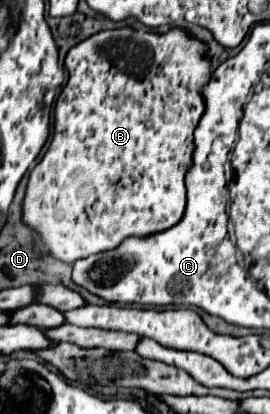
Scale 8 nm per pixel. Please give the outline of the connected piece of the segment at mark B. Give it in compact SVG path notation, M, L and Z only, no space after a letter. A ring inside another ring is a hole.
M175 28L167 34L155 34L149 30L105 30L91 38L87 38L83 44L75 46L67 58L65 66L69 70L69 80L65 88L61 90L55 106L55 136L49 144L49 150L45 152L43 160L31 170L29 174L29 186L23 202L23 220L29 224L35 232L41 234L43 242L47 244L51 256L63 262L75 262L81 256L91 256L93 252L105 252L117 248L125 238L129 236L149 236L155 232L163 232L171 226L175 226L185 210L185 172L191 166L191 154L193 154L193 132L199 124L199 118L205 110L203 98L199 90L209 82L211 70L207 70L207 58L203 58L203 50L207 46L199 44L199 40L189 38L183 30Z

